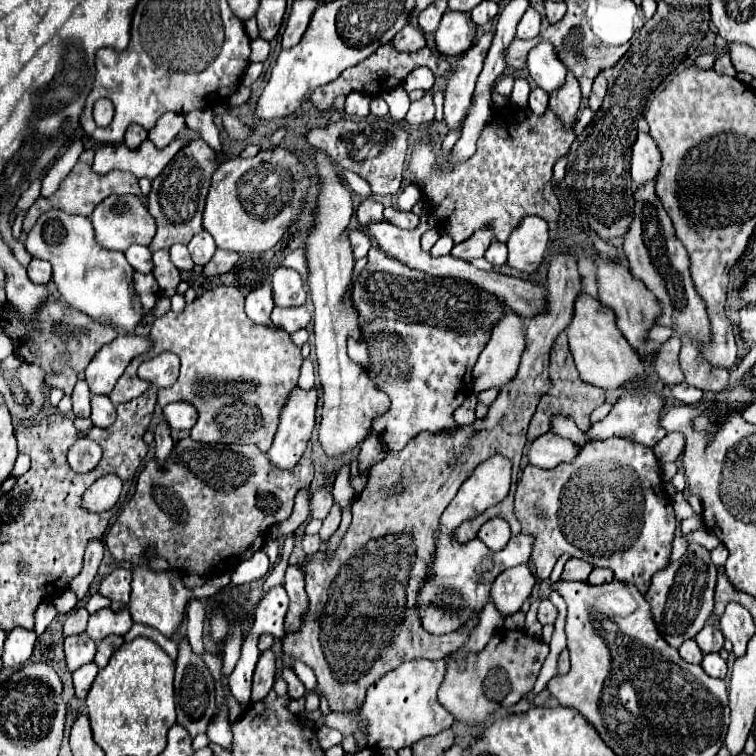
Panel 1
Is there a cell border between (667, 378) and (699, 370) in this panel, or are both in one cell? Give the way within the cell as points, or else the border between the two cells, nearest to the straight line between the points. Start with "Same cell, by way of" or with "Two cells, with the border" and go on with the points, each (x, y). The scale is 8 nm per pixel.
Two cells, with the border (676, 336), (681, 340), (679, 363), (682, 372), (684, 373), (685, 381)

